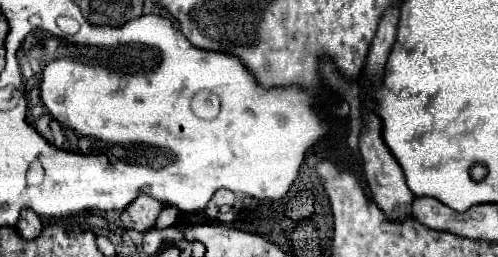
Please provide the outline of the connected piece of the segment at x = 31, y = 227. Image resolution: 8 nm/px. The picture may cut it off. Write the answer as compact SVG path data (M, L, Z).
M24 208L24 210L20 212L20 220L18 220L16 228L18 228L18 232L20 232L22 238L34 240L34 238L40 234L40 230L42 230L42 222L40 222L40 218L36 216L34 210Z

